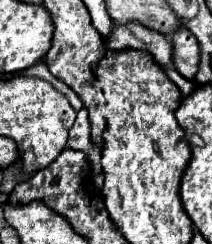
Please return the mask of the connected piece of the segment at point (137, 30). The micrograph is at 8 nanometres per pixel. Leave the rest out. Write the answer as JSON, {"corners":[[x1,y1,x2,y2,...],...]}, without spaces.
{"corners":[[114,25,112,35,106,39,106,47,110,51,126,51,126,49,140,49,148,51,160,67,172,65,172,43,156,31,150,31,142,25]]}

